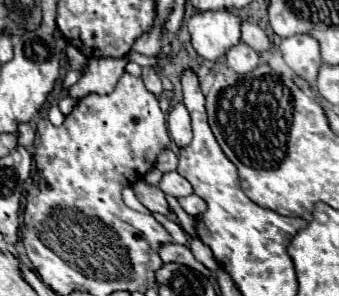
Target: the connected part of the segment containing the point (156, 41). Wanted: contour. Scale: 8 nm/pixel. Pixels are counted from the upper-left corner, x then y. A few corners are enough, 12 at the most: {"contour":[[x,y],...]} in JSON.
{"contour":[[156,16],[150,32],[140,36],[136,52],[156,56],[162,50],[162,24]]}

